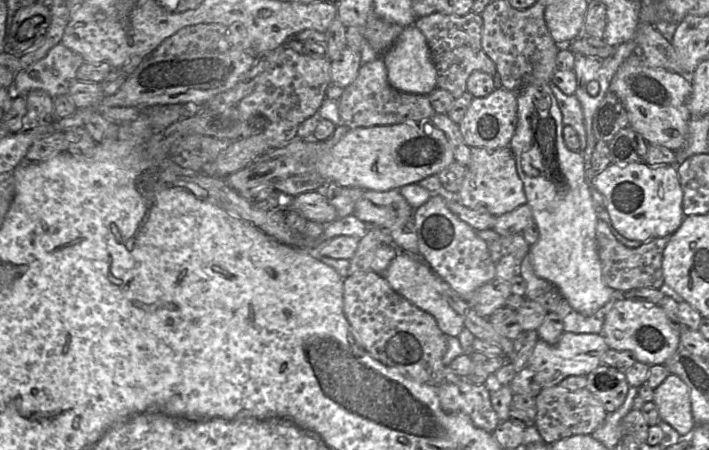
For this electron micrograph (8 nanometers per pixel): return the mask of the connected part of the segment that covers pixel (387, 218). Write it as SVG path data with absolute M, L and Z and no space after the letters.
M364 191L355 205L354 215L368 226L389 231L405 224L413 217L413 208L399 193Z

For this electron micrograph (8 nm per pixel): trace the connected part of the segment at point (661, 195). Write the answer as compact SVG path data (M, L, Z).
M631 162L624 165L612 163L594 176L592 185L606 198L606 210L615 229L629 240L643 243L671 236L685 217L677 165L649 165L646 162Z

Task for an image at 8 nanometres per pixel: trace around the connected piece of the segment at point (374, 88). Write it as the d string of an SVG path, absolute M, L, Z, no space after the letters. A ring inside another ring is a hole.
M382 57L361 65L356 79L344 88L338 109L342 123L349 128L423 123L436 113L428 95L403 92L390 84Z

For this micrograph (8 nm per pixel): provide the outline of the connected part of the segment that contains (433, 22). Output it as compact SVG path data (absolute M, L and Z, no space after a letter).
M468 12L465 15L432 13L419 17L416 25L424 34L437 71L437 86L459 98L467 91L467 80L472 72L483 71L493 78L496 65L482 47L483 19L481 14Z

